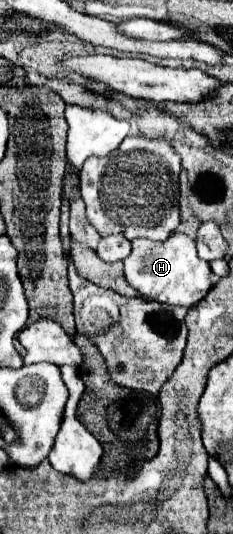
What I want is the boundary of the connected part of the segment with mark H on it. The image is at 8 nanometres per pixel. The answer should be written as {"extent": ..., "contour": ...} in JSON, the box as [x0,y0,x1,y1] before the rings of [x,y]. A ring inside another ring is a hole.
{"extent":[124,233,212,307],"contour":[[[172,233],[162,243],[150,239],[134,239],[132,253],[124,259],[124,275],[126,281],[142,297],[168,305],[192,307],[212,289],[210,265],[198,257],[196,241],[184,233]]]}

